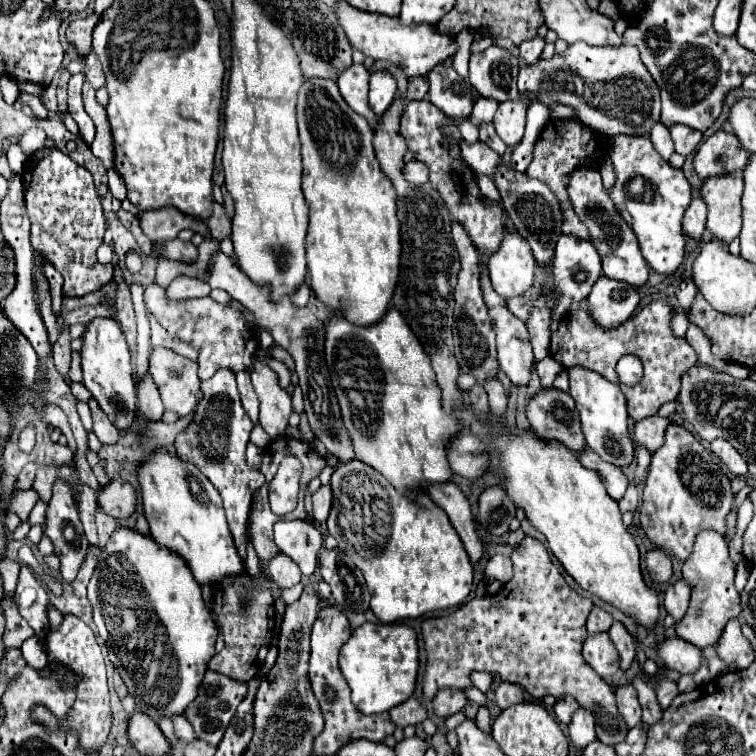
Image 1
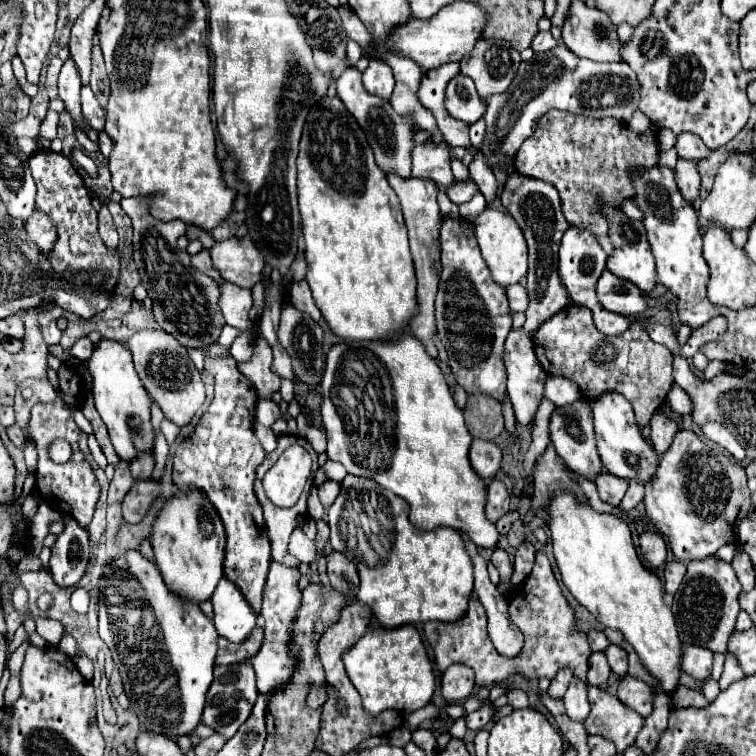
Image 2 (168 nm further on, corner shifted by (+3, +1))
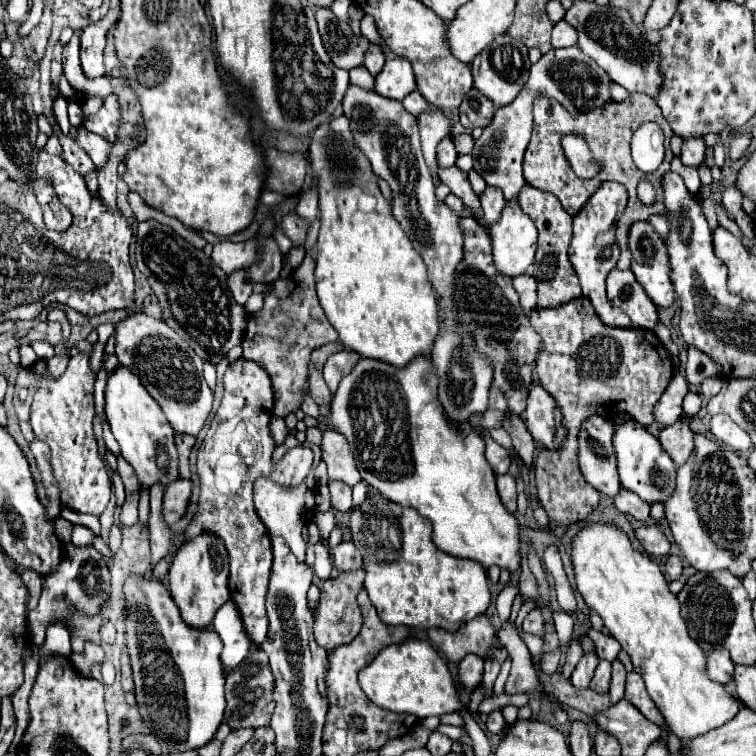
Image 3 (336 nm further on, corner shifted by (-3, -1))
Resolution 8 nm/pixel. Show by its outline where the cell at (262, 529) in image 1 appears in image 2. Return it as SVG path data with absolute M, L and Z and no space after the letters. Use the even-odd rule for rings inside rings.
M311 449L310 455L312 457L310 477L308 477L305 489L299 500L290 509L280 509L274 503L270 503L270 499L266 497L266 493L262 489L262 483L258 479L254 481L254 491L256 491L256 497L258 497L260 505L262 505L262 509L264 509L266 531L268 531L268 537L270 537L270 543L272 543L272 559L278 561L278 563L282 563L284 557L288 555L288 541L290 541L292 531L298 525L304 525L304 521L308 519L307 498L314 474L319 468L318 454Z

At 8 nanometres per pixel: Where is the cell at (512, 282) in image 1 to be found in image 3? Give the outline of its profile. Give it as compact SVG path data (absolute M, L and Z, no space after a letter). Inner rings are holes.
M506 205L500 219L486 225L494 265L508 277L518 277L534 263L536 253L536 227L518 205Z

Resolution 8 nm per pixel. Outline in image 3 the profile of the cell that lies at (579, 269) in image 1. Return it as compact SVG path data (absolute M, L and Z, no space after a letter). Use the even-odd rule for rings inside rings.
M606 181L600 185L600 189L586 201L582 211L574 217L574 235L570 243L570 263L580 279L582 285L582 295L588 297L598 313L598 317L604 321L608 327L620 327L620 329L630 329L632 321L624 317L624 313L612 309L612 305L606 299L606 275L610 269L616 265L620 251L614 241L614 231L616 231L616 213L624 211L628 203L628 191L624 185Z

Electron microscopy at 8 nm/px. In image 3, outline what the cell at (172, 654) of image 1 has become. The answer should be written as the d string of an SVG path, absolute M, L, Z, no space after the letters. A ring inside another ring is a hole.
M130 575L124 583L126 595L126 651L132 663L136 703L144 723L156 737L168 743L170 751L188 751L206 745L224 717L224 669L220 665L222 641L214 629L194 629L184 623L168 587L146 575Z

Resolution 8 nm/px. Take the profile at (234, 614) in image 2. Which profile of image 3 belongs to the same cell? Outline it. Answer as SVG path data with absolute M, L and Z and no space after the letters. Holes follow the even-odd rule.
M226 601L226 605L222 605L212 621L214 631L220 635L224 649L222 649L222 667L224 671L234 669L250 651L250 637L244 629L244 621L242 615L238 611L238 607L234 605L234 601Z

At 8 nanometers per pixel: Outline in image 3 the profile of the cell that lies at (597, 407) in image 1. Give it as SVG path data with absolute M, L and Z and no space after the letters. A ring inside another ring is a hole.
M628 419L626 423L618 425L614 431L614 451L618 457L618 473L620 473L620 483L624 489L634 491L648 503L656 501L666 501L672 495L674 489L674 479L676 479L676 465L668 457L668 453L662 449L660 441L646 431L640 423Z

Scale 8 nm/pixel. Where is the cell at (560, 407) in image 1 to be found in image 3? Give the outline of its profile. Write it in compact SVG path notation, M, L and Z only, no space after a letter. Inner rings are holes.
M590 415L578 433L580 471L592 487L608 497L614 497L620 491L612 433L614 423L600 415Z

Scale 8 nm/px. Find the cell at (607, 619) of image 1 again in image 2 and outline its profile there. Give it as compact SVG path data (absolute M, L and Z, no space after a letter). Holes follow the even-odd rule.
M590 631L588 633L588 643L592 647L592 651L606 651L610 641L606 639L606 635L602 631Z

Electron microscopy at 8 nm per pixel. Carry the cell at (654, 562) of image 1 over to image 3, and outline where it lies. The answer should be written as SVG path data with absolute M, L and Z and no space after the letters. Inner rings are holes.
M638 527L636 529L636 537L642 543L644 551L652 557L666 557L670 553L670 541L666 539L666 535L658 529L658 527Z

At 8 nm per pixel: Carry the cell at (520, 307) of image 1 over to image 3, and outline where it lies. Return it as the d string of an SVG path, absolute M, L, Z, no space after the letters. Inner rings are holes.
M520 275L514 279L514 289L520 295L522 311L528 315L532 309L536 309L536 279L530 275Z

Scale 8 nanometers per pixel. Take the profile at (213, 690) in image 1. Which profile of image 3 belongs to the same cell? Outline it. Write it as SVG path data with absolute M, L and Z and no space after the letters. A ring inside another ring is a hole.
M254 647L248 657L226 673L226 711L224 721L230 729L256 729L266 727L274 711L272 699L272 673L268 669L268 657L260 647Z

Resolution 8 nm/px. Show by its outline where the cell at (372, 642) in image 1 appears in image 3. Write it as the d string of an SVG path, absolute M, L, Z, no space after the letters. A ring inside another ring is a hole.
M406 639L402 643L384 647L364 669L360 669L358 681L372 703L394 713L412 713L424 719L432 715L440 717L444 713L464 711L444 659L428 641L422 639Z

